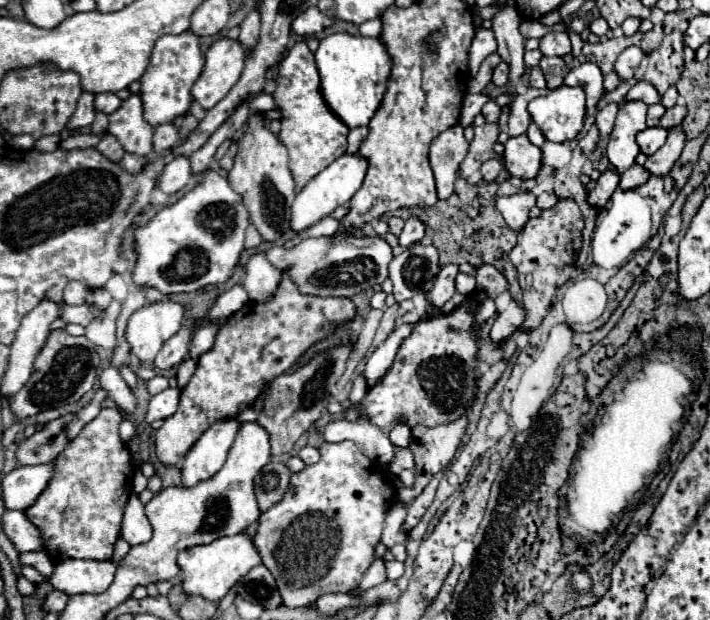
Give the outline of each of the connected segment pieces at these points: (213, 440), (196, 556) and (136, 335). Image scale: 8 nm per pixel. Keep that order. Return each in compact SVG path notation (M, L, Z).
M223 419L213 423L199 441L191 447L191 451L185 455L185 463L181 467L183 471L183 485L195 485L203 479L213 477L221 465L227 459L227 453L239 433L241 423L233 419Z
M247 531L237 533L235 537L219 537L207 545L195 545L179 553L183 591L187 595L201 595L211 601L223 599L227 591L259 563L259 553L255 553L253 537Z
M177 301L149 303L135 311L127 323L127 341L131 353L141 361L153 361L167 339L183 325L185 307Z

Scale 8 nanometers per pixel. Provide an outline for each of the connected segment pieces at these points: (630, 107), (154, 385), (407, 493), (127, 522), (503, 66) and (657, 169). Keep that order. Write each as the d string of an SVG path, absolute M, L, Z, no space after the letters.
M629 101L619 105L615 129L611 131L611 139L607 145L607 157L619 173L629 169L635 163L635 157L639 155L635 135L647 127L645 115L647 105L641 101Z
M157 375L157 377L153 377L153 379L147 381L147 389L149 389L151 395L157 395L157 393L161 393L167 387L169 387L169 379L163 377L163 375Z
M461 417L449 425L415 427L411 431L409 449L415 455L419 473L415 475L415 485L411 489L401 487L397 491L397 497L401 501L407 501L407 503L413 501L423 491L423 487L429 483L429 479L453 459L465 429L467 429L467 419Z
M133 493L125 505L125 513L123 513L123 525L121 525L121 537L129 543L129 545L139 545L151 539L151 523L145 515L145 505L141 503L141 499Z
M501 61L493 71L493 83L501 87L501 85L507 85L507 81L509 81L509 69L507 69L507 63Z
M673 127L669 131L669 137L667 137L667 143L655 151L653 155L647 157L647 163L645 163L645 169L653 175L665 175L671 171L673 163L679 159L681 155L681 149L685 145L685 137L683 137L683 127Z

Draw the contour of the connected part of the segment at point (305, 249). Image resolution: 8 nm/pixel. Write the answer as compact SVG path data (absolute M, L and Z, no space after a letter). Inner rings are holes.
M335 233L329 237L309 237L305 241L301 241L299 245L295 245L293 249L285 249L281 245L273 245L267 251L267 261L277 267L281 273L287 273L291 277L291 281L295 281L295 287L303 293L303 295L315 295L315 297L355 297L357 293L367 289L367 279L361 284L337 285L334 281L324 279L325 273L331 267L343 265L345 261L353 261L353 259L361 259L361 257L369 257L373 259L373 263L377 265L375 277L372 279L376 284L381 285L387 277L387 265L393 259L391 247L385 239L381 239L379 235L375 237L355 237L355 235L347 235L347 233Z

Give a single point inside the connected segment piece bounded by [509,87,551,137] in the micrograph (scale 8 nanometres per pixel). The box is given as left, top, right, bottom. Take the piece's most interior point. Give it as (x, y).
(519, 121)

